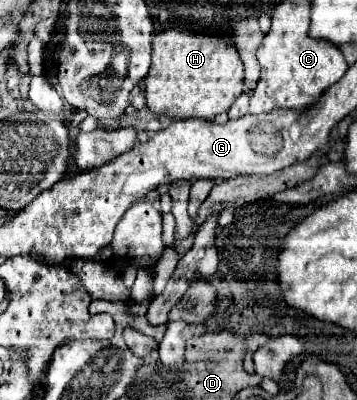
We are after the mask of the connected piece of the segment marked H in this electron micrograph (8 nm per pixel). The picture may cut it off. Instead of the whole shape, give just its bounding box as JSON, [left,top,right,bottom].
[145,29,243,121]

